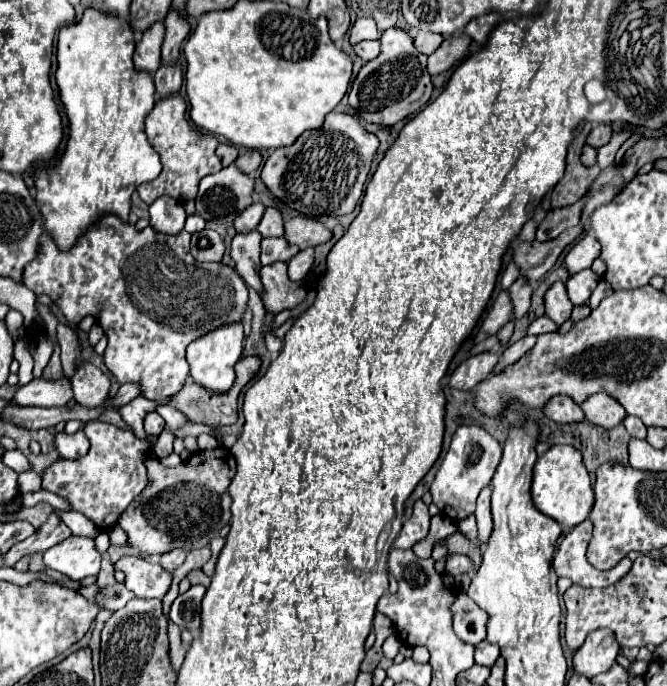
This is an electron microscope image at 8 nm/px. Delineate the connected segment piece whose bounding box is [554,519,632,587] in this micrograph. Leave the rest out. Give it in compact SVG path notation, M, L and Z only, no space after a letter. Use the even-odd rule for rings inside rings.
M586 519L584 523L576 525L558 545L556 551L556 573L558 577L568 577L572 583L582 587L608 587L616 583L622 575L626 575L632 566L632 561L624 557L616 569L594 569L586 561L586 547L592 535L592 523Z

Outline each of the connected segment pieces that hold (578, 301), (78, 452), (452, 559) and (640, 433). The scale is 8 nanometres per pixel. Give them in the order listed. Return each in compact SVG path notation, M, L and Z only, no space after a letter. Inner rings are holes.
M584 269L576 275L572 275L566 281L566 289L568 289L568 297L574 305L584 305L590 299L590 293L594 291L594 287L598 285L598 275L592 269Z
M78 431L74 435L58 433L54 437L54 449L60 453L62 459L78 459L88 453L88 447L90 447L90 443L82 431Z
M450 553L448 561L446 561L446 571L452 575L460 575L460 573L470 573L474 571L474 561L466 559L464 555L458 553Z
M626 417L624 419L624 427L626 431L630 433L630 437L636 437L636 439L646 439L646 425L638 419L638 417Z

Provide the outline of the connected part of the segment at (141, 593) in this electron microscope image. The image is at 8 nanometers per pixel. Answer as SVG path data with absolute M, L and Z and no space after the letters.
M122 557L114 567L126 573L126 587L140 599L162 599L172 583L172 573L144 557Z

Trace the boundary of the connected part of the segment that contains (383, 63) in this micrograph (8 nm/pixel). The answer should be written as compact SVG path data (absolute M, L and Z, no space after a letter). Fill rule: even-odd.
M396 27L388 29L382 33L380 43L382 53L374 61L364 63L352 81L348 103L352 109L356 109L362 121L390 127L408 115L418 113L420 107L426 107L432 95L432 81L426 71L426 55L414 47L406 31Z

